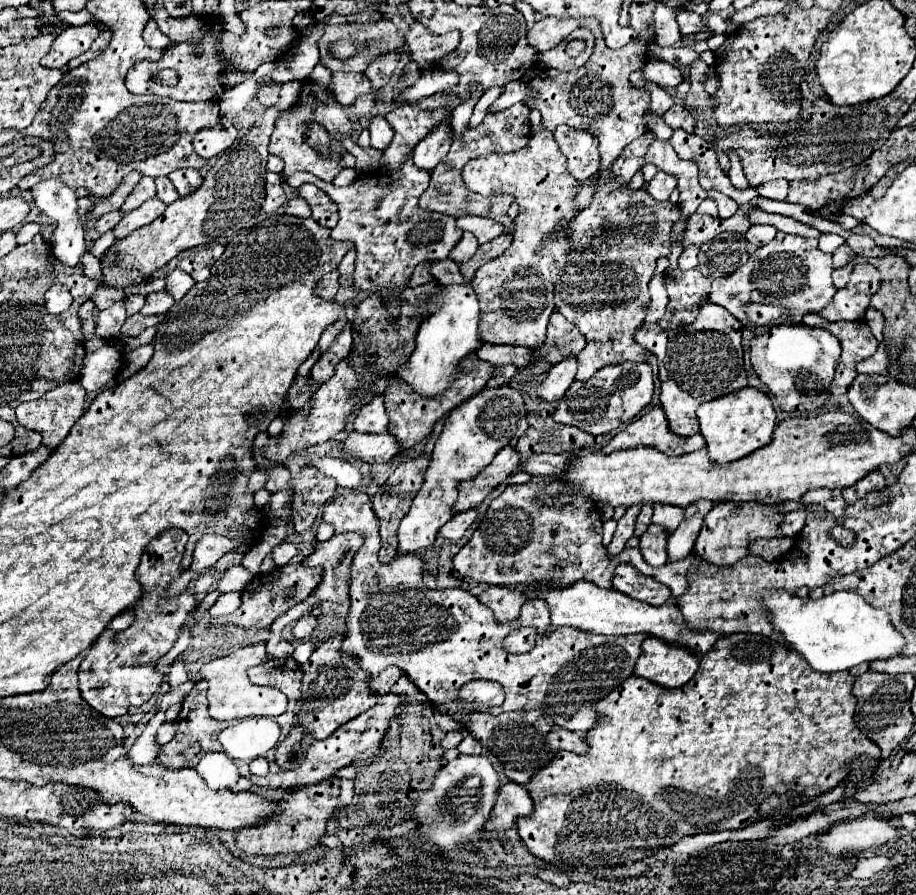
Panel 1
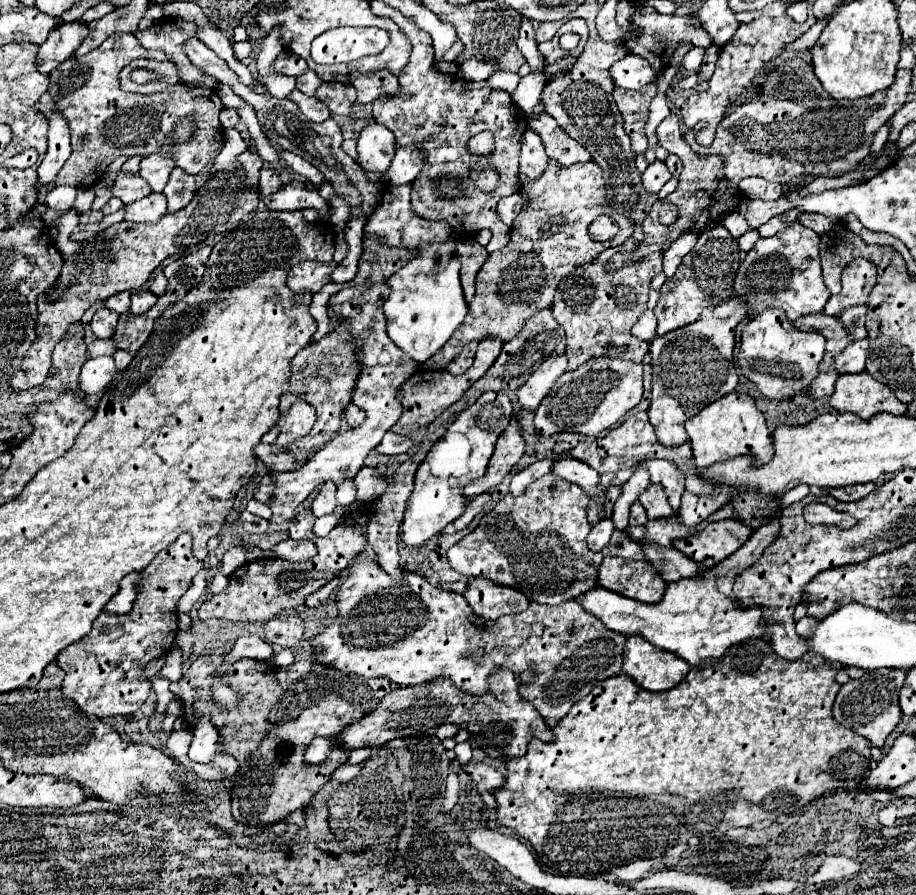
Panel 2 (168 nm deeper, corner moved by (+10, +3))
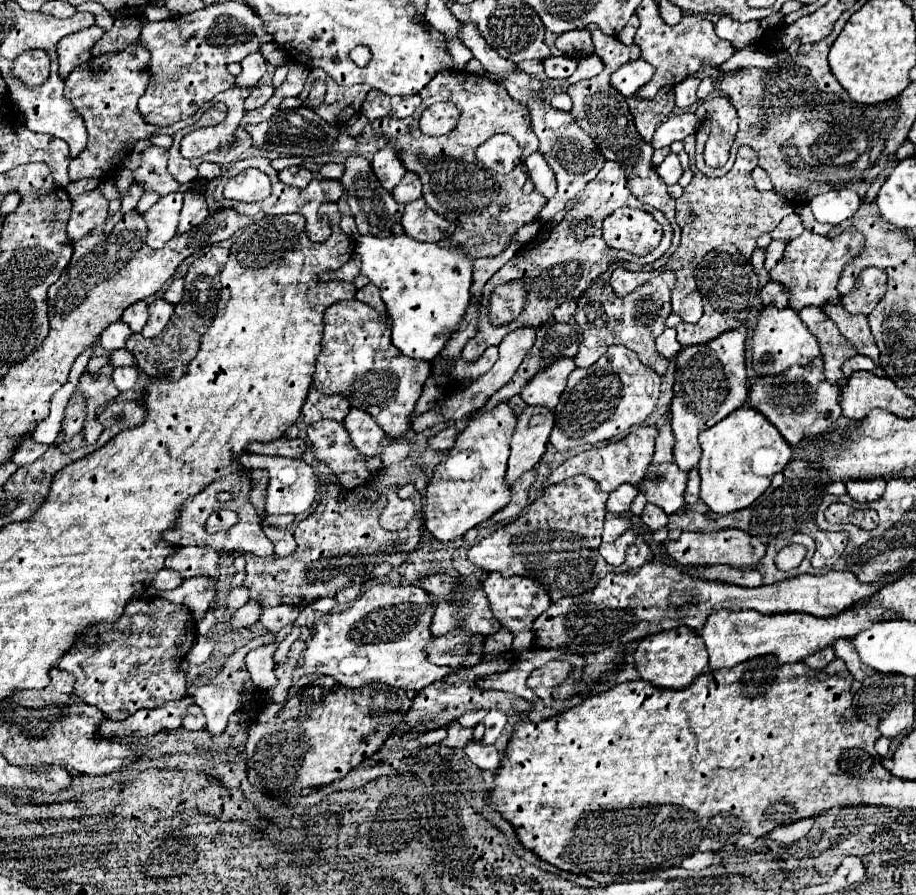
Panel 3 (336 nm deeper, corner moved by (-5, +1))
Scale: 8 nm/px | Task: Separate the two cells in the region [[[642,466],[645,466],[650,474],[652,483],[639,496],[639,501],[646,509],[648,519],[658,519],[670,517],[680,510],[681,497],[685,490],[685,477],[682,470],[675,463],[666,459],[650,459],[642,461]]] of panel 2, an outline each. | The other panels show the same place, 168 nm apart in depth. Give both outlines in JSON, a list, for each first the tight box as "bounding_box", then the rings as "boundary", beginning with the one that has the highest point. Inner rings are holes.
[{"bounding_box":[642,459,686,513],"boundary":[[[666,459],[642,461],[642,466],[648,470],[651,481],[662,486],[672,510],[677,513],[680,510],[682,494],[686,491],[683,471]]]},{"bounding_box":[639,482,675,519],"boundary":[[[655,482],[650,483],[648,488],[642,492],[639,501],[646,509],[648,519],[666,518],[675,514],[664,489]]]}]

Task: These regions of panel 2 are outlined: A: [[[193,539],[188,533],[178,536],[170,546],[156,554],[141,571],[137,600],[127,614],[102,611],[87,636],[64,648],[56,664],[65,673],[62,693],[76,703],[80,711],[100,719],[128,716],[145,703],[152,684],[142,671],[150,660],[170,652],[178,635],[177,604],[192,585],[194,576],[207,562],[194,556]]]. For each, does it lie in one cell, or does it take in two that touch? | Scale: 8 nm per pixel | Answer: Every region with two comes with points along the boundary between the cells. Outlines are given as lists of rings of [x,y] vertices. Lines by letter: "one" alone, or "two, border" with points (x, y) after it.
A: one

